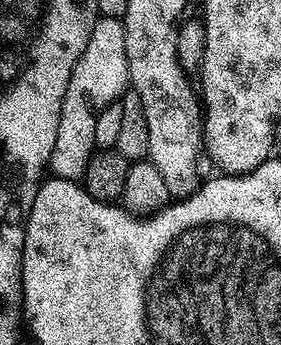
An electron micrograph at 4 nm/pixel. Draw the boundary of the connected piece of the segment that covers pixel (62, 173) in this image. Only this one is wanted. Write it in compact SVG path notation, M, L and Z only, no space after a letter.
M98 16L95 27L87 39L87 47L83 47L83 55L79 55L79 59L71 71L71 79L67 83L67 95L63 95L59 135L55 139L55 151L51 151L51 159L49 160L52 176L75 182L80 182L84 178L87 163L98 148L95 143L95 119L101 114L103 107L110 105L112 101L120 101L129 88L125 22L115 17Z

